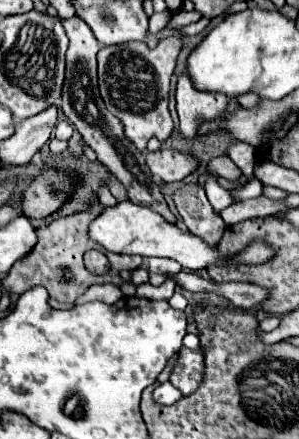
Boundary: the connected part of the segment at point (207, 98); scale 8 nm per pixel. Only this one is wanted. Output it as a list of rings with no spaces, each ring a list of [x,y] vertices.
[[[187,73],[179,77],[177,83],[177,113],[179,113],[179,131],[187,137],[195,137],[195,129],[201,121],[209,121],[221,115],[221,109],[227,109],[227,97],[223,93],[199,91]]]

